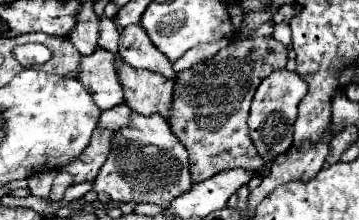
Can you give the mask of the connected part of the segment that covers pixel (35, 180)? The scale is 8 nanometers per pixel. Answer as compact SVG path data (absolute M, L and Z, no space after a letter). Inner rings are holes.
M54 170L54 172L38 173L32 175L32 178L28 178L30 194L32 194L32 196L40 196L40 198L48 198L56 174L57 171Z

